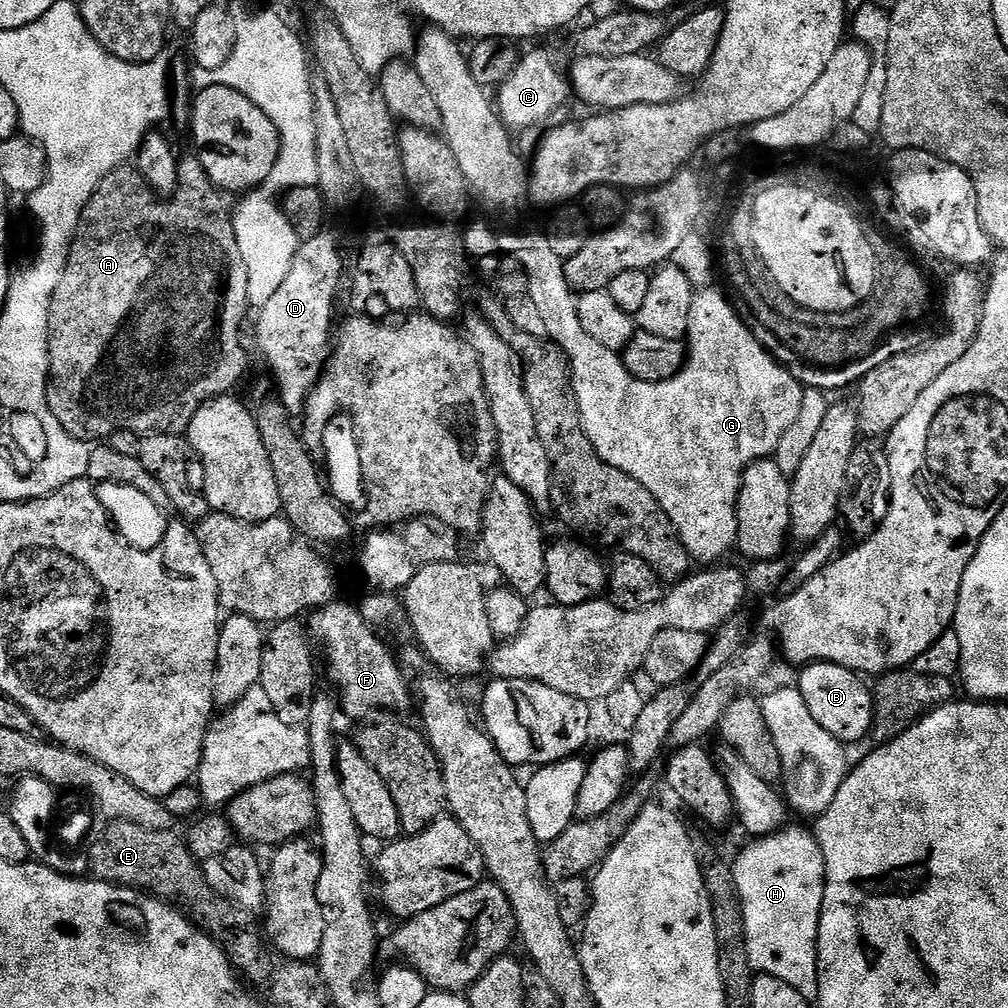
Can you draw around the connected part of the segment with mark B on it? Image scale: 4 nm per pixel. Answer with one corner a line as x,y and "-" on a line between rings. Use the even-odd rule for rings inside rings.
813,662
801,667
798,687
806,707
810,709
814,722
826,730
826,734
834,734
841,744
851,746
867,737
872,730
872,697
873,693
864,685
865,677
849,668
837,664

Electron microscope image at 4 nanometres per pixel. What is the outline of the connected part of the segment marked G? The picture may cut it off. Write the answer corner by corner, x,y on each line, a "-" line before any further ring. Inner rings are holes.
520,220
514,221
512,228
516,232
503,233
501,231
499,233
499,251
518,261
521,268
524,269
528,279
526,295
534,302
538,314
542,314
542,326
547,339
568,358
572,373
572,392
576,395
576,409
580,411
580,425
583,426
586,438
592,444
592,449
610,466
622,470
627,476
638,481
643,488
650,490
650,494
660,504
660,509
670,518
674,530
679,534
680,541
684,544
684,549
688,551
688,555
693,561
701,560
704,563
701,565
704,566
712,566
717,562
723,561
720,559
728,551
733,551
736,548
736,535
738,534
736,503
738,502
740,480
744,477
744,471
754,462
775,457
778,442
782,442
782,434
786,434
786,430
790,430
790,426
794,426
794,422
798,422
798,414
804,405
805,389
803,387
800,388
799,382
756,341
755,334
740,321
739,314
728,305
727,298
722,293
715,292
716,288
712,286
697,291
692,297
686,331
686,359
680,372
662,382
635,380
629,372
624,371
624,361
613,349
602,346
602,342
594,342
594,338
590,338
590,334
586,334
586,330
582,330
582,324
578,322
578,314
576,313
577,297
574,295
571,286
568,285
568,279
564,273
564,261
558,258
558,254
554,254
547,235
543,231
520,232
524,228
524,224

